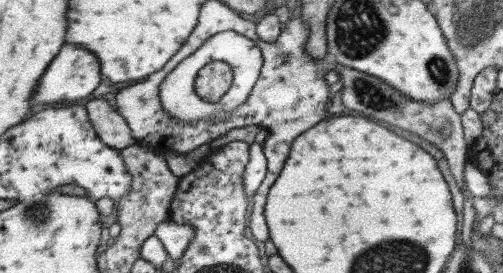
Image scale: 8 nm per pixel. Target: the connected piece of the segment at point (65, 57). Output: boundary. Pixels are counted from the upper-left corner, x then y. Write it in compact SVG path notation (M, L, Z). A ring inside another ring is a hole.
M66 43L57 57L45 70L41 81L33 96L34 103L48 104L48 102L70 102L70 100L82 100L90 96L100 84L102 84L102 74L100 74L100 60L78 46Z

